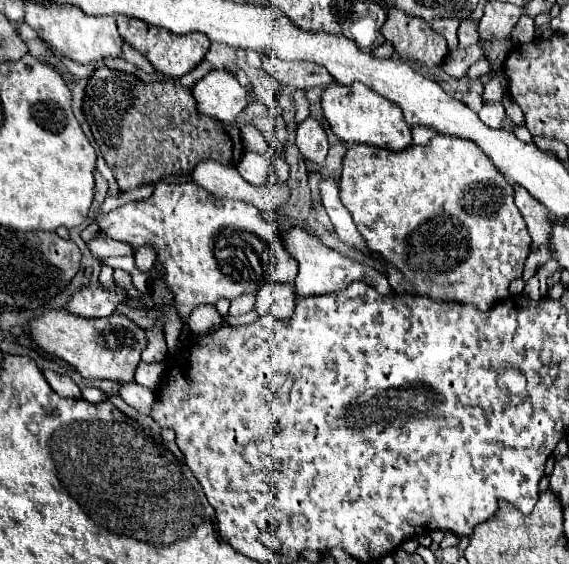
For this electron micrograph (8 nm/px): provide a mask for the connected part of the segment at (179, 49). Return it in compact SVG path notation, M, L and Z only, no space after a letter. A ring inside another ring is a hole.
M118 16L118 32L124 38L124 42L128 42L134 50L138 50L142 56L146 56L150 60L150 64L162 72L166 78L180 78L184 74L188 74L190 70L194 70L206 56L208 48L210 48L210 40L206 40L206 36L192 32L192 34L174 34L174 32L166 32L164 28L156 28L150 24L144 24L140 20L132 20L126 16Z

